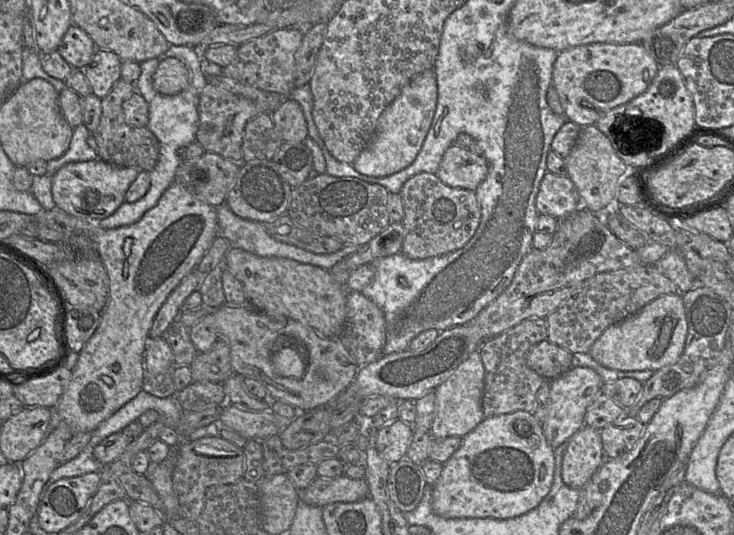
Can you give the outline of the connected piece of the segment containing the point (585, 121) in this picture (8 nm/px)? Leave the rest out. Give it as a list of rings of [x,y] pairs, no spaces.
[[[642,43],[581,45],[558,54],[551,85],[559,96],[565,118],[586,127],[595,124],[609,110],[644,93],[659,67]]]

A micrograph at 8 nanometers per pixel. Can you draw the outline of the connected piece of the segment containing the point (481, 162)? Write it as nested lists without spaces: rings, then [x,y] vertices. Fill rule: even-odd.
[[[456,144],[447,149],[436,173],[447,186],[470,191],[475,191],[487,174],[488,163],[483,155]]]

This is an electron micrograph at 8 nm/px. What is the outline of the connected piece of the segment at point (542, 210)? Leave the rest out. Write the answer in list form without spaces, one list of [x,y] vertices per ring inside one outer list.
[[[551,172],[544,175],[535,201],[539,214],[565,217],[580,209],[582,204],[571,179]]]

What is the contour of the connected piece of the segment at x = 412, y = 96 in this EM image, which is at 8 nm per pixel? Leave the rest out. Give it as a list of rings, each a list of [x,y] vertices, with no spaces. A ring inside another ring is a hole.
[[[434,68],[415,76],[380,115],[371,143],[353,163],[355,170],[367,176],[385,177],[411,165],[432,125],[437,100],[438,85]]]

